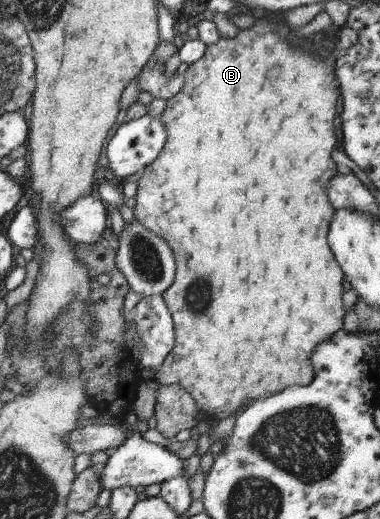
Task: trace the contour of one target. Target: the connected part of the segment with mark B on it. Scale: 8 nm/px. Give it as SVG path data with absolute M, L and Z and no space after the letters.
M257 20L250 28L241 29L234 39L221 38L218 43L207 46L207 50L205 51L203 57L201 57L199 61L191 64L189 69L187 69L187 72L184 74L183 77L185 79L185 84L181 89L181 92L166 101L165 110L160 116L160 123L165 127L167 135L165 146L159 153L159 156L153 162L151 162L150 165L147 165L141 172L142 175L141 179L138 181L137 196L135 197L137 205L135 205L134 214L137 221L141 223L141 227L149 229L151 233L159 235L159 239L167 241L167 245L171 247L171 251L173 251L173 255L175 255L176 277L173 284L162 294L168 311L172 316L175 344L171 353L167 355L167 358L165 361L163 361L163 364L155 372L153 379L157 382L157 384L159 384L160 387L177 385L186 393L189 393L190 397L194 400L194 405L197 407L197 410L201 414L202 418L213 419L215 421L223 420L231 416L235 416L235 418L237 418L240 415L239 409L241 409L243 405L251 403L251 401L257 401L257 399L269 397L269 395L279 393L279 391L283 391L285 387L291 387L291 385L309 385L309 383L313 380L315 371L315 365L313 365L312 361L310 360L313 349L315 349L315 347L320 345L323 341L329 339L333 333L344 330L346 309L345 305L343 305L343 282L345 278L343 271L341 271L341 267L339 267L335 257L333 256L333 251L331 251L329 241L327 240L329 225L331 225L331 219L333 219L333 215L335 215L336 210L335 207L331 205L329 197L327 197L327 187L325 187L325 185L327 185L327 183L338 173L336 170L336 163L334 163L331 157L331 153L334 151L335 145L337 144L337 135L335 135L335 117L339 116L337 113L337 102L340 101L338 89L339 85L336 81L336 75L334 73L334 62L336 61L337 57L346 54L346 52L357 43L358 32L355 29L345 26L343 29L341 29L341 37L339 37L338 41L336 40L335 49L333 50L331 57L325 59L317 56L316 54L310 54L310 52L306 52L305 50L291 47L291 45L278 36L278 33L274 31L268 20Z

